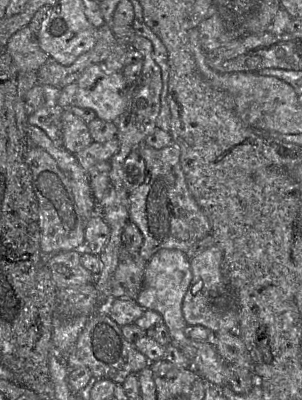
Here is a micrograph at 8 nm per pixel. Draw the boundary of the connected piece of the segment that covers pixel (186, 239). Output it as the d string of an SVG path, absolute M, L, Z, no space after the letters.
M173 143L162 149L143 144L139 150L146 163L146 178L141 186L129 193L129 220L136 224L143 235L139 253L146 262L161 249L176 249L186 253L194 243L211 233L211 226L188 189L180 163L180 150Z

